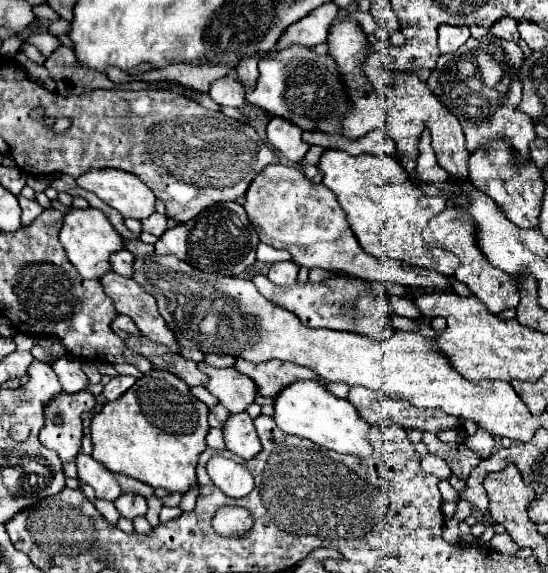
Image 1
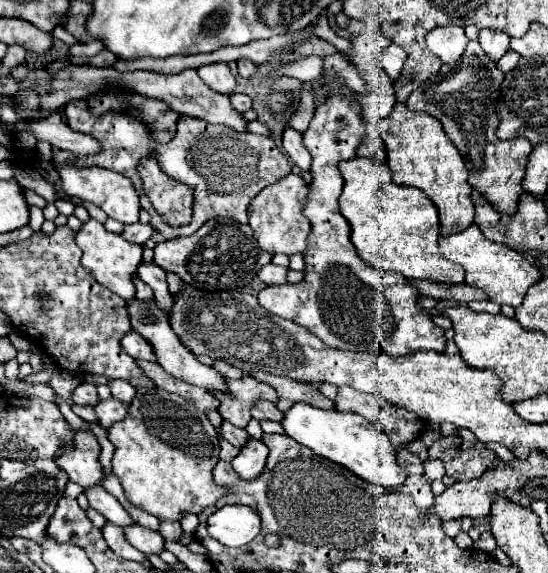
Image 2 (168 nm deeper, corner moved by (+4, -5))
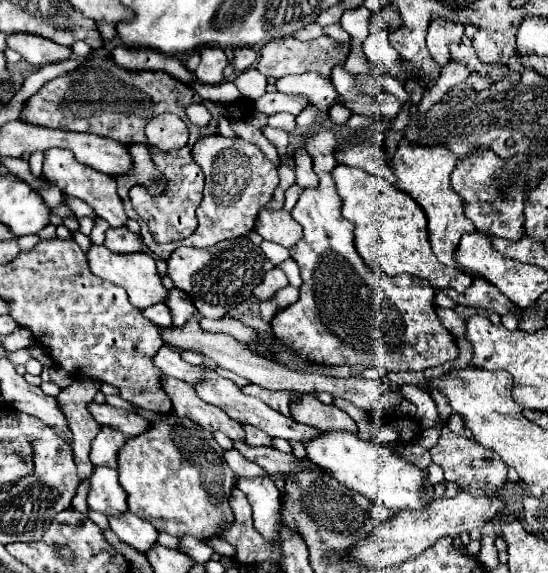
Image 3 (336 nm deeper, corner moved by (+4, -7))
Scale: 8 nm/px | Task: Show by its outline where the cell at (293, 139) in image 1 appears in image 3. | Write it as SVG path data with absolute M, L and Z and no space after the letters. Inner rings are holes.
M304 148L294 150L294 162L296 162L296 170L294 170L296 172L296 184L300 184L302 188L316 186L318 178L312 170L312 160Z

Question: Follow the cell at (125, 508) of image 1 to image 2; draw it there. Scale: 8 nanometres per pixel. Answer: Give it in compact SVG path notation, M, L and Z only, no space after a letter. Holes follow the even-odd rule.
M132 526L132 530L124 530L126 540L144 554L160 554L164 552L164 538L158 532L152 532L144 526Z

